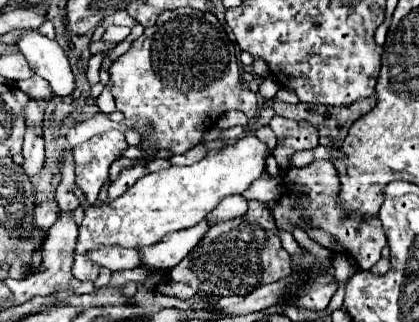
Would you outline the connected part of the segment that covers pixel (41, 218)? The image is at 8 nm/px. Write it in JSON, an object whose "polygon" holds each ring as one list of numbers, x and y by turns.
{"polygon":[[46,199,42,201,36,211,34,211,34,219,36,219,36,225,42,229,42,231,48,231,52,227,52,223,58,219,58,205,54,199]]}

